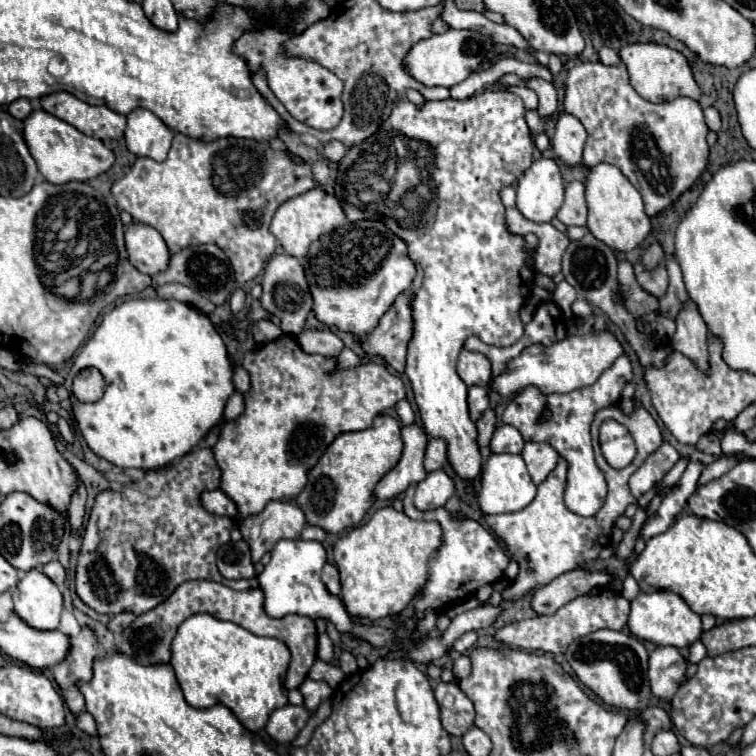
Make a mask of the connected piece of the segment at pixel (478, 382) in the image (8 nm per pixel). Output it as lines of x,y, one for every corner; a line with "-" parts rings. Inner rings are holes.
461,350
459,362
457,362
457,374
467,386
489,386
491,362
479,352

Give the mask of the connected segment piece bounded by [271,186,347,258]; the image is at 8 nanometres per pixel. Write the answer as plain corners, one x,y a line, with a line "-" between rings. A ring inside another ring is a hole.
317,186
305,194
289,198
287,202
283,202
277,208
273,222
271,222
271,234
279,240
279,244
283,246
285,252
289,252
291,256
297,256
297,258
305,258
311,242
315,242
319,236
323,236
325,232
331,232
333,228
337,228
345,222
347,222
347,218
343,214
339,200
335,196
323,192
323,188

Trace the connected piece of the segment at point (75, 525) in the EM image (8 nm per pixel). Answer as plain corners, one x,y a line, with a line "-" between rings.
77,476
77,488
71,496
71,504
69,504
69,528
71,528
71,534
77,536
81,532
81,524
83,524
83,514
85,514
85,500
87,500
87,490
83,486
83,482
79,480

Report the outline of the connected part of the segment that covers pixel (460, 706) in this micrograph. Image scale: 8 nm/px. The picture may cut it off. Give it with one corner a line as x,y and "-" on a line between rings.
439,682
435,688
435,698
443,710
443,728
453,736
463,736
473,726
473,702
455,682

